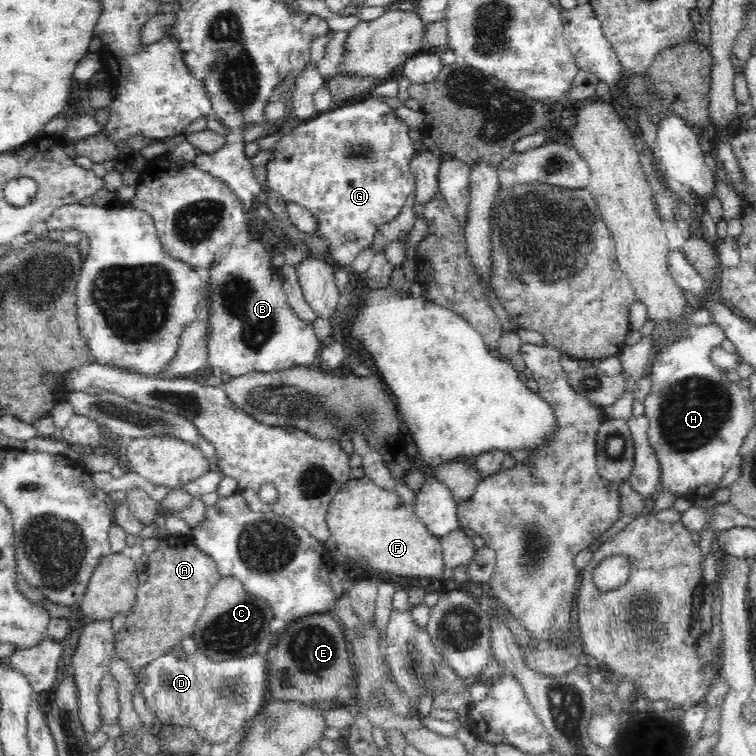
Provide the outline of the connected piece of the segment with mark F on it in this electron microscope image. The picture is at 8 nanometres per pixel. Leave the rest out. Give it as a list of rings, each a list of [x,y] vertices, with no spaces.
[[[370,478],[350,479],[330,501],[326,516],[331,539],[349,553],[356,550],[366,564],[380,572],[391,572],[396,576],[443,578],[444,557],[441,539],[429,532],[414,513],[414,505],[404,503],[403,499],[391,490],[384,490]]]

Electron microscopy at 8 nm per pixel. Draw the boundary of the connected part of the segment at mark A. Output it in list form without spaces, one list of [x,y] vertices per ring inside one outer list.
[[[171,535],[163,537],[158,548],[148,555],[145,573],[147,580],[135,589],[135,603],[126,616],[124,628],[114,640],[116,656],[126,660],[128,666],[134,668],[134,674],[143,670],[141,683],[144,670],[154,660],[180,645],[188,634],[193,634],[210,590],[222,577],[213,557],[199,549],[192,538]]]

